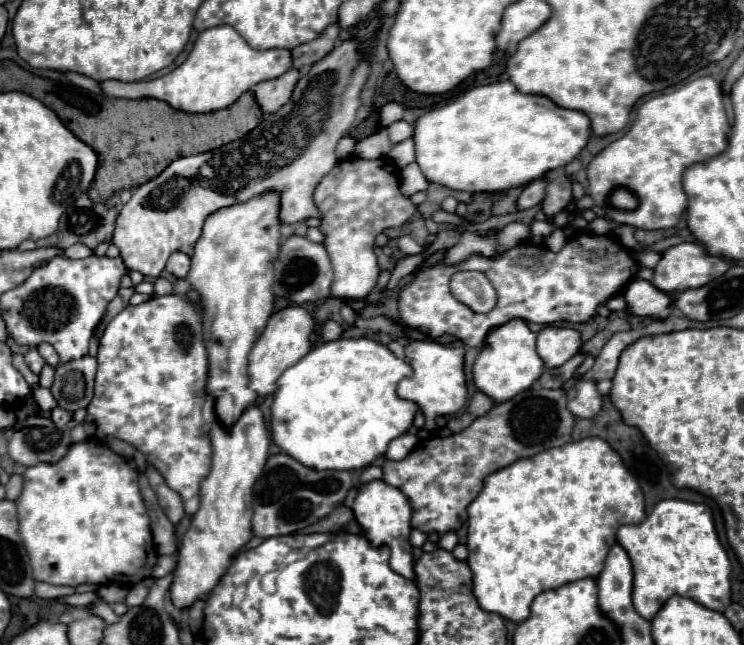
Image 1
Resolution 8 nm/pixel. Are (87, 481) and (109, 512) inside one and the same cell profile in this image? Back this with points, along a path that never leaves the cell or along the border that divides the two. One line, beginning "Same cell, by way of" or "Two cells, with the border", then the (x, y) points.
Same cell, by way of (97, 502)

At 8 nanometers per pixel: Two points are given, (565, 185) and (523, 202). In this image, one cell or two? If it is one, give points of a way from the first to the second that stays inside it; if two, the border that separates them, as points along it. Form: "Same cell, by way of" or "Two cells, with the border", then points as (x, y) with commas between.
Two cells, with the border (540, 205), (541, 202), (544, 200), (548, 185), (551, 182)

